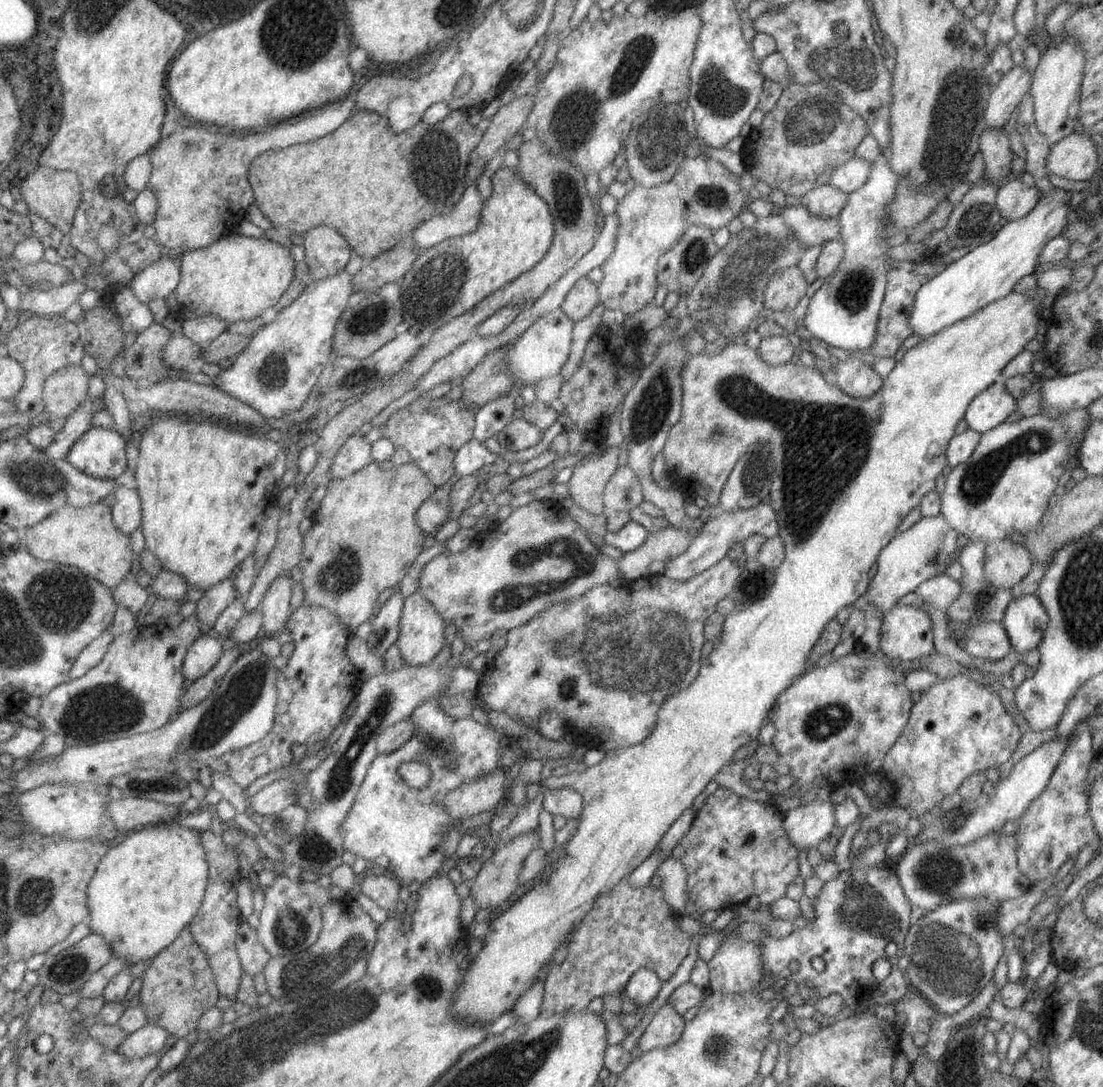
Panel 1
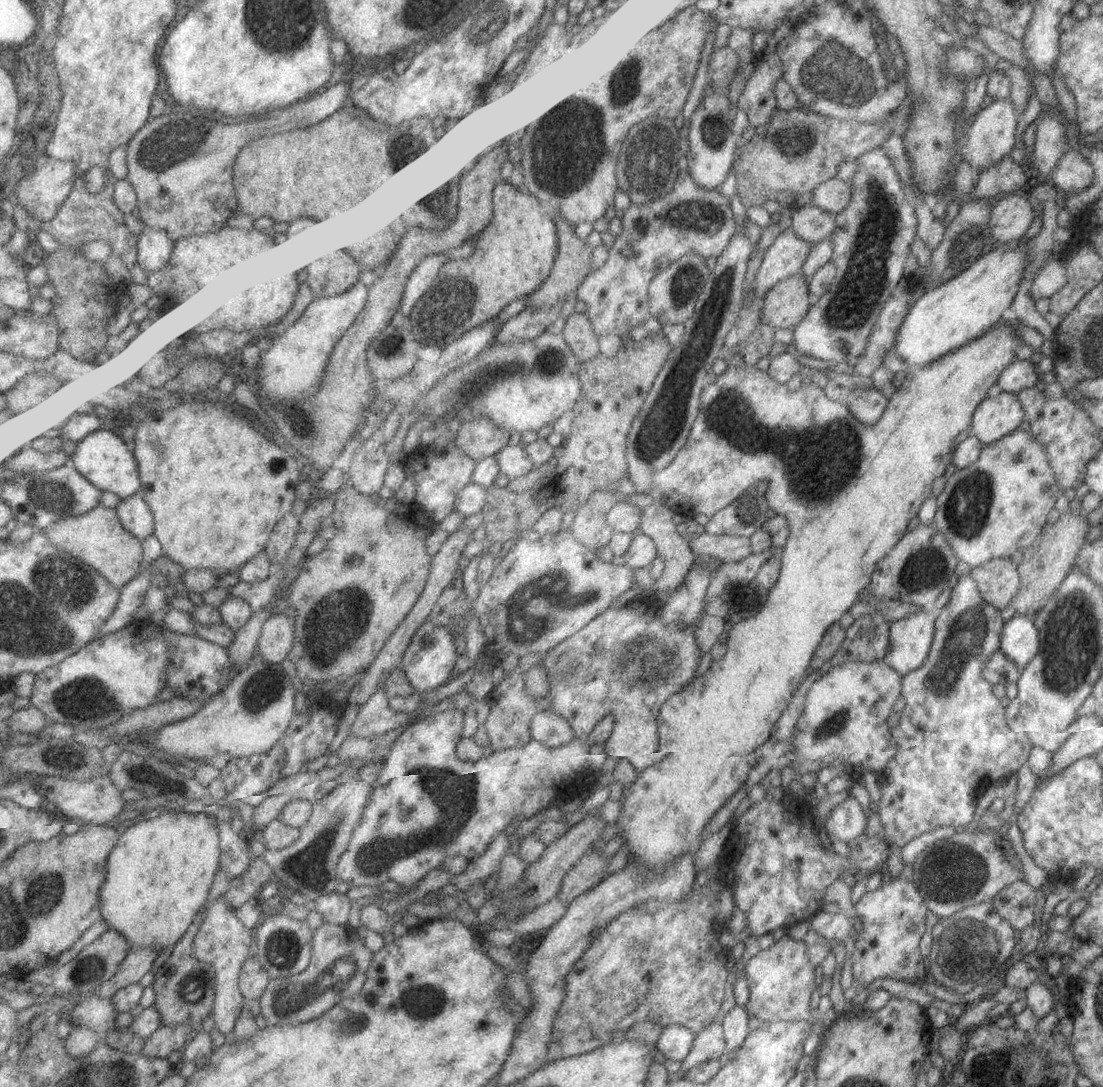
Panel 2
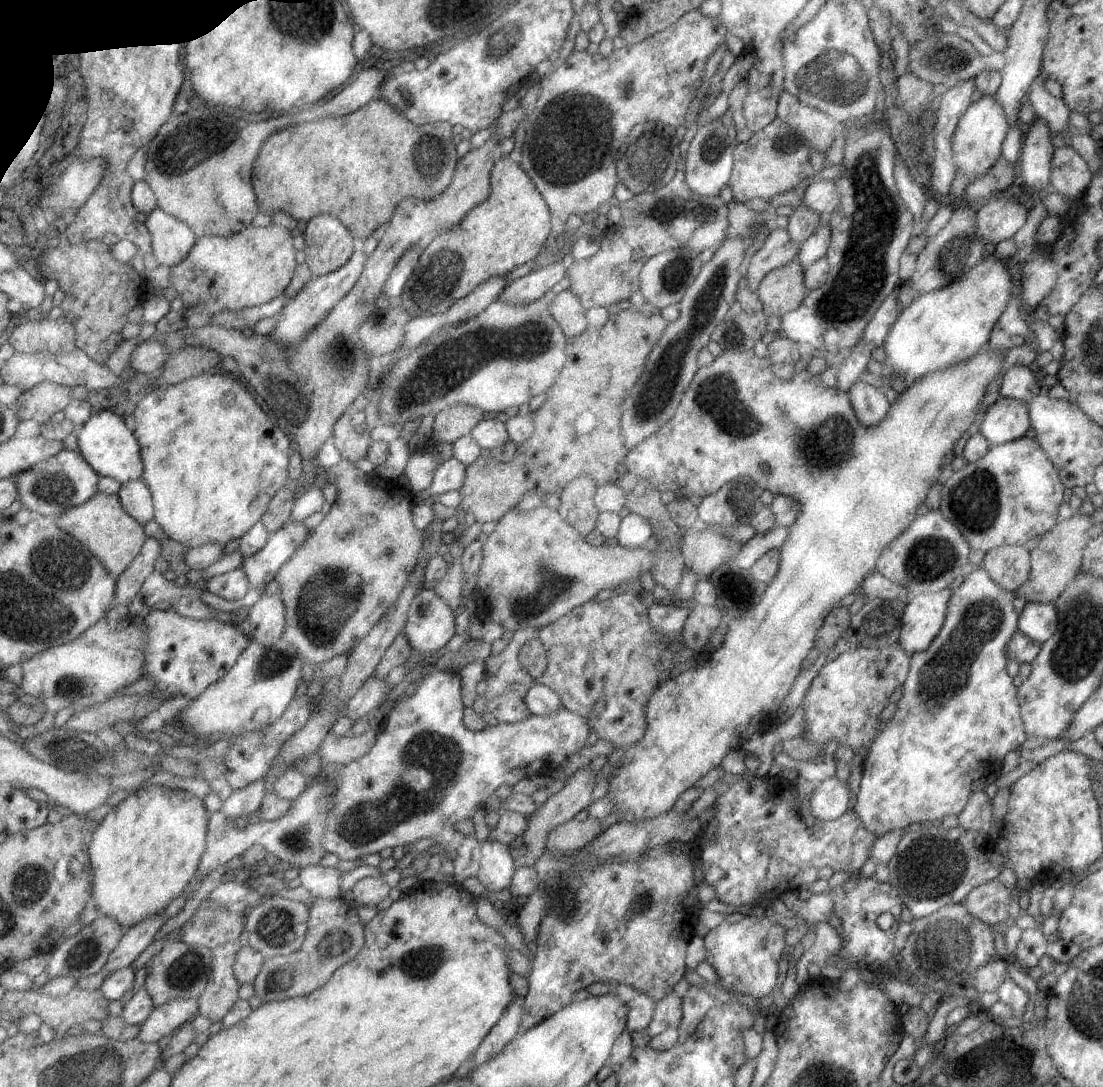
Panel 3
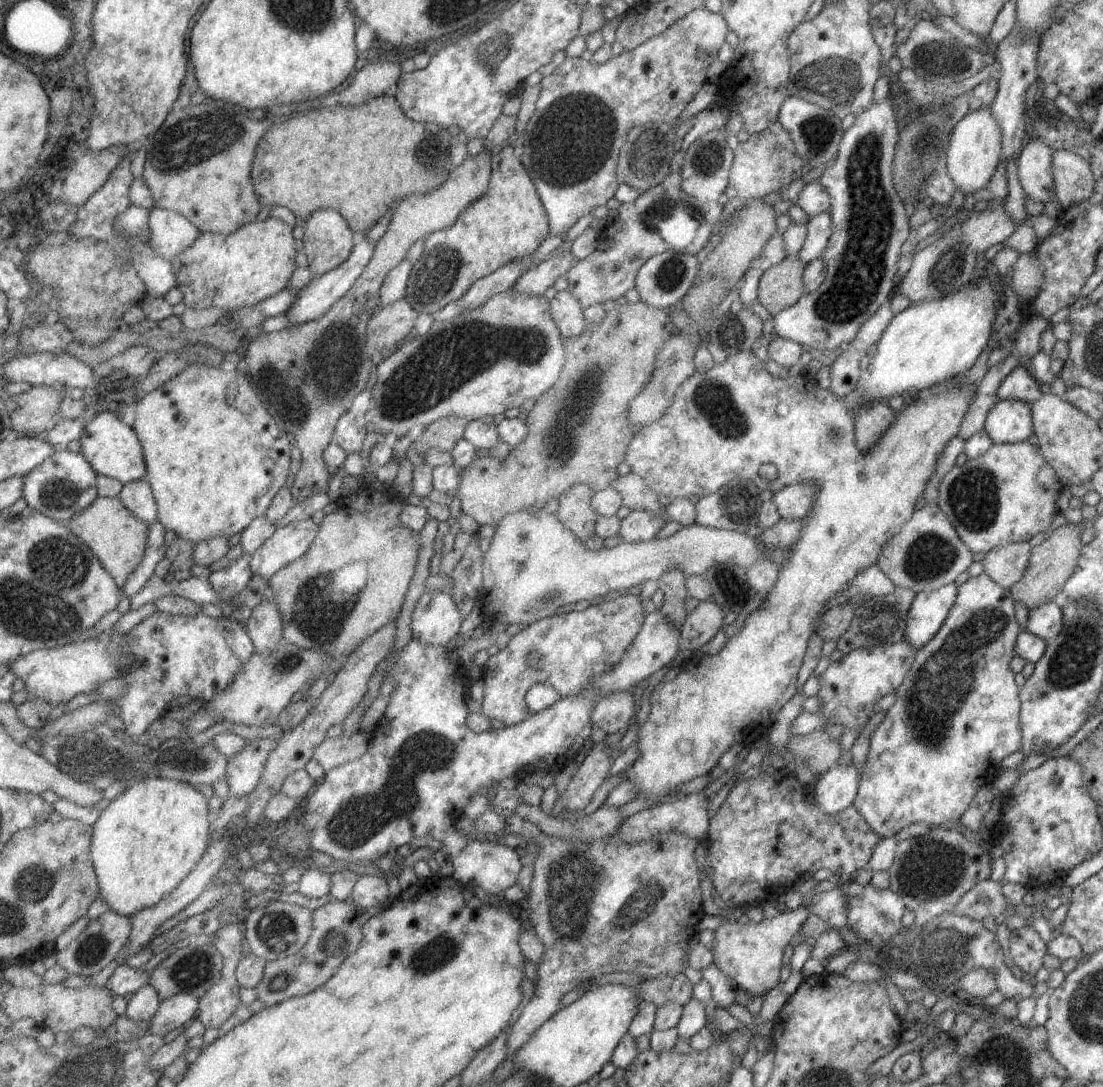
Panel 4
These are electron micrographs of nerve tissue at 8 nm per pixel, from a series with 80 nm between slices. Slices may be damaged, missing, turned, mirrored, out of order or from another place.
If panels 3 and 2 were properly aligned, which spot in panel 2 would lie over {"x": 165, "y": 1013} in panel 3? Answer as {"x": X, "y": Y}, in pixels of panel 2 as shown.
{"x": 178, "y": 1027}

